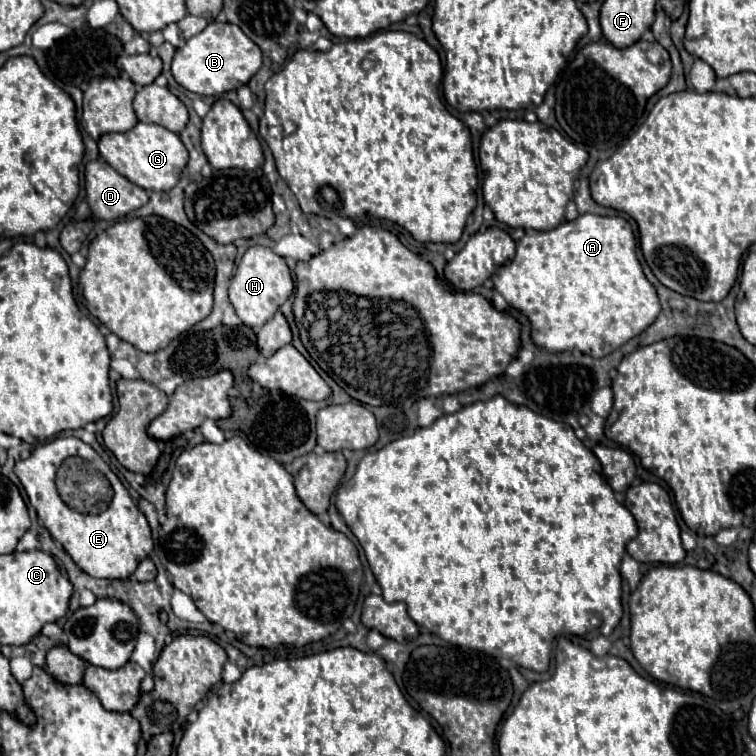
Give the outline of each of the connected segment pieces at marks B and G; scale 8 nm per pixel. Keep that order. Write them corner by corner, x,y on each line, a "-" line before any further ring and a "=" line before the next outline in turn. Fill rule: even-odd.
212,21
204,31
188,39
176,49
172,61
172,75
176,83
198,95
220,95
246,85
262,65
260,47
244,35
238,25
=
138,123
124,133
108,133
98,141
100,157
120,175
140,185
146,191
170,191
188,163
188,151
178,133
172,133
156,123

